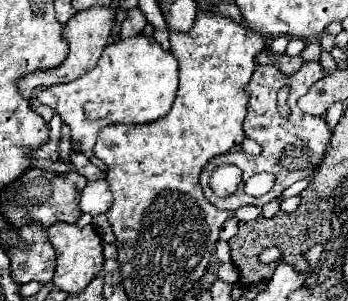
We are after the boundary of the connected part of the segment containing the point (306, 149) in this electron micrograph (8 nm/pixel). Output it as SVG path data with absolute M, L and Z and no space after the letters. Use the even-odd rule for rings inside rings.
M304 61L304 65L298 69L298 73L294 73L290 77L284 75L282 71L278 71L274 65L264 65L264 67L258 65L256 67L256 73L252 75L250 83L246 85L246 93L250 93L250 101L248 101L248 115L246 115L246 121L244 121L244 131L246 131L246 137L260 143L262 153L258 157L252 157L252 155L244 155L244 151L238 151L238 153L220 155L220 157L212 159L212 163L240 167L242 169L242 183L246 183L246 179L252 177L254 173L272 169L272 173L276 177L276 185L274 185L274 189L270 193L266 193L262 197L254 197L254 199L250 199L250 195L244 193L244 187L238 187L228 197L218 197L210 189L210 177L214 173L212 171L214 167L204 167L204 171L200 173L200 185L204 189L206 199L212 205L216 205L218 209L228 209L228 211L236 211L236 209L246 207L246 205L262 207L268 201L272 201L278 193L282 193L286 187L296 183L298 179L310 179L314 175L314 171L316 171L318 163L322 161L324 151L328 147L332 129L330 129L330 125L326 123L324 117L310 117L308 113L302 113L302 109L298 109L298 105L296 105L296 99L300 95L308 93L308 89L322 77L324 77L324 67L320 65L320 61ZM282 85L288 85L290 95L292 95L292 113L286 119L280 117L280 113L276 111L276 93L278 93L278 89Z

